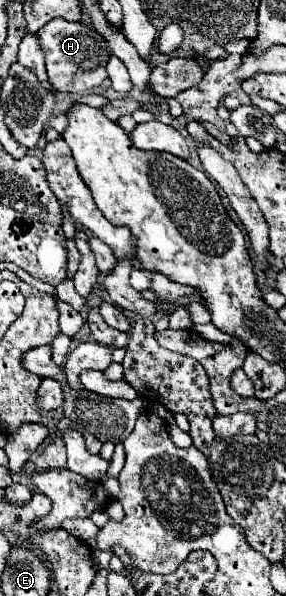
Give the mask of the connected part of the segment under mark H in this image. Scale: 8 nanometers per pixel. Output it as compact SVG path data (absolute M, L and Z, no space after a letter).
M53 19L47 25L43 25L35 35L39 37L39 47L43 49L43 55L45 55L49 83L53 85L55 91L63 91L63 93L77 91L79 93L85 89L93 89L107 79L105 65L109 59L109 47L97 31L87 29L83 23Z

